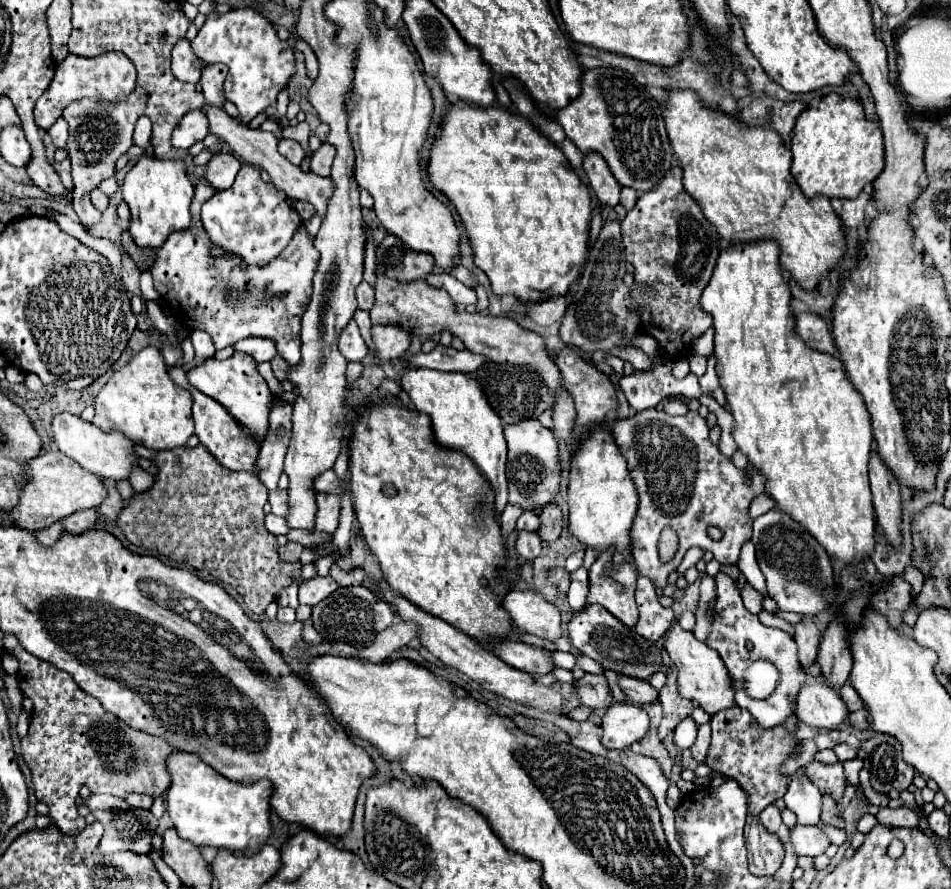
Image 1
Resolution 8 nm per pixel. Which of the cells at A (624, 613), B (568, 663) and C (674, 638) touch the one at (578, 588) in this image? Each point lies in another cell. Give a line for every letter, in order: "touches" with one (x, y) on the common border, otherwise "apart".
A: touches (588, 586)
B: apart
C: apart

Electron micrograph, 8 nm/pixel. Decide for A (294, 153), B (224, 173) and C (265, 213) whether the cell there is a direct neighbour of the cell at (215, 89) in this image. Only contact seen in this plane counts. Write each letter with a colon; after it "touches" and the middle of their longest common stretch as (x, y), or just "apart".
A: apart
B: apart
C: apart

